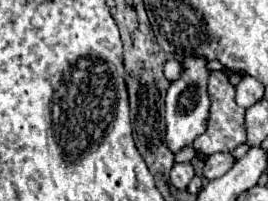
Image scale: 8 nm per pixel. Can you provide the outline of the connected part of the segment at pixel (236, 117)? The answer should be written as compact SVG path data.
M212 71L210 81L208 81L208 93L212 97L212 107L210 107L210 119L208 119L208 129L204 135L200 135L194 141L194 149L202 153L204 157L220 153L220 151L234 151L240 143L246 141L246 127L244 127L244 109L236 105L236 89L228 81L228 75L224 71Z

